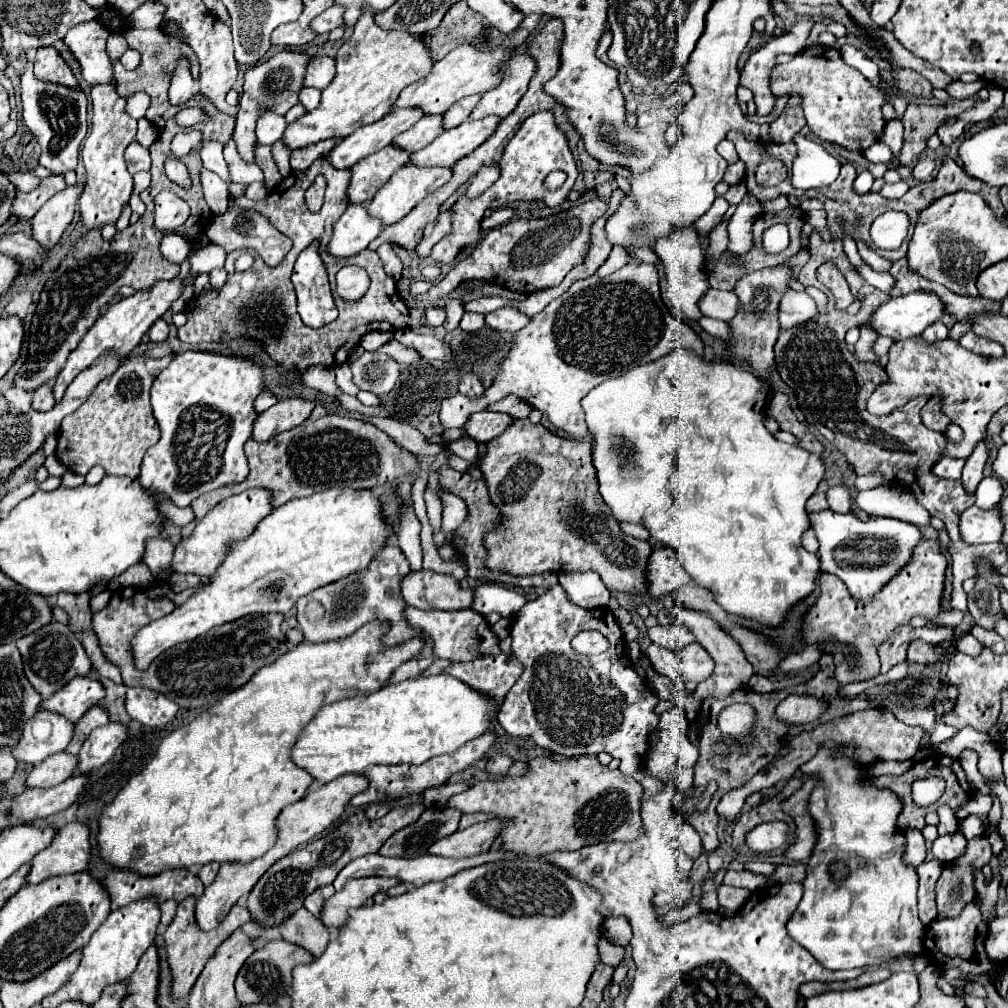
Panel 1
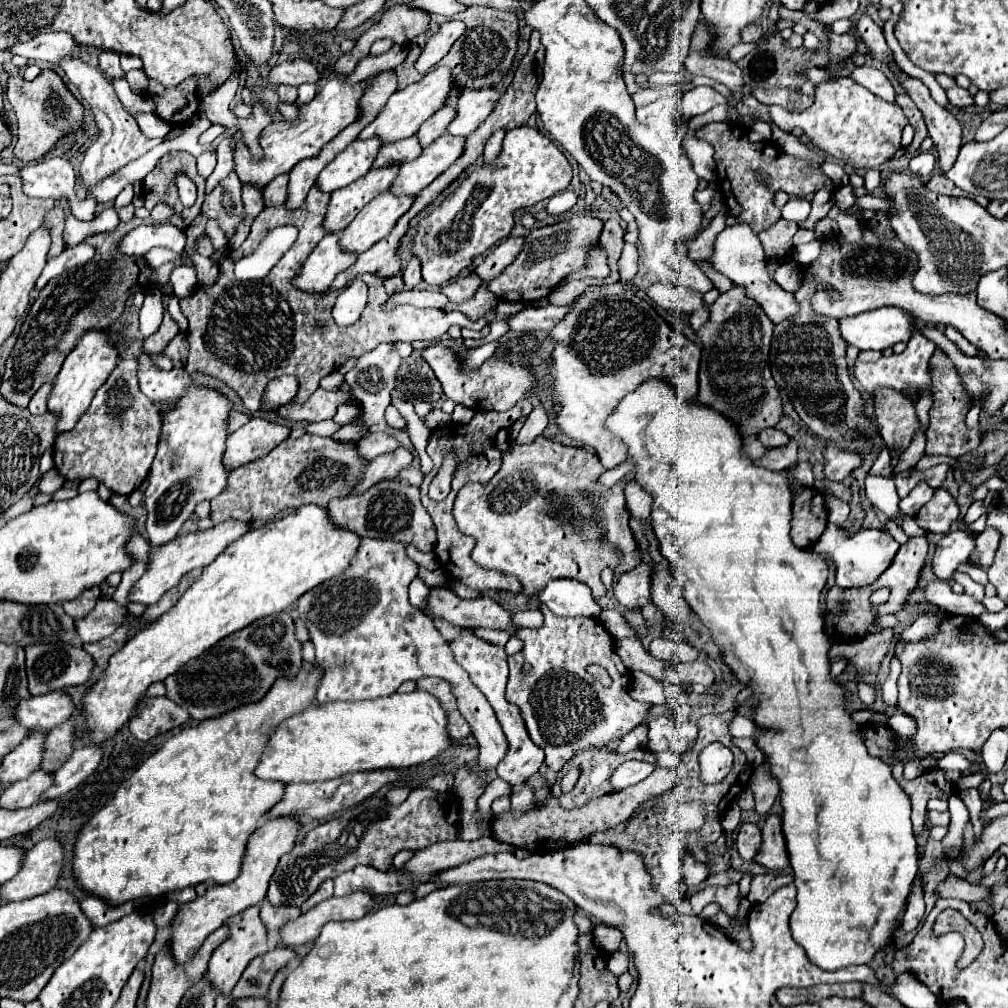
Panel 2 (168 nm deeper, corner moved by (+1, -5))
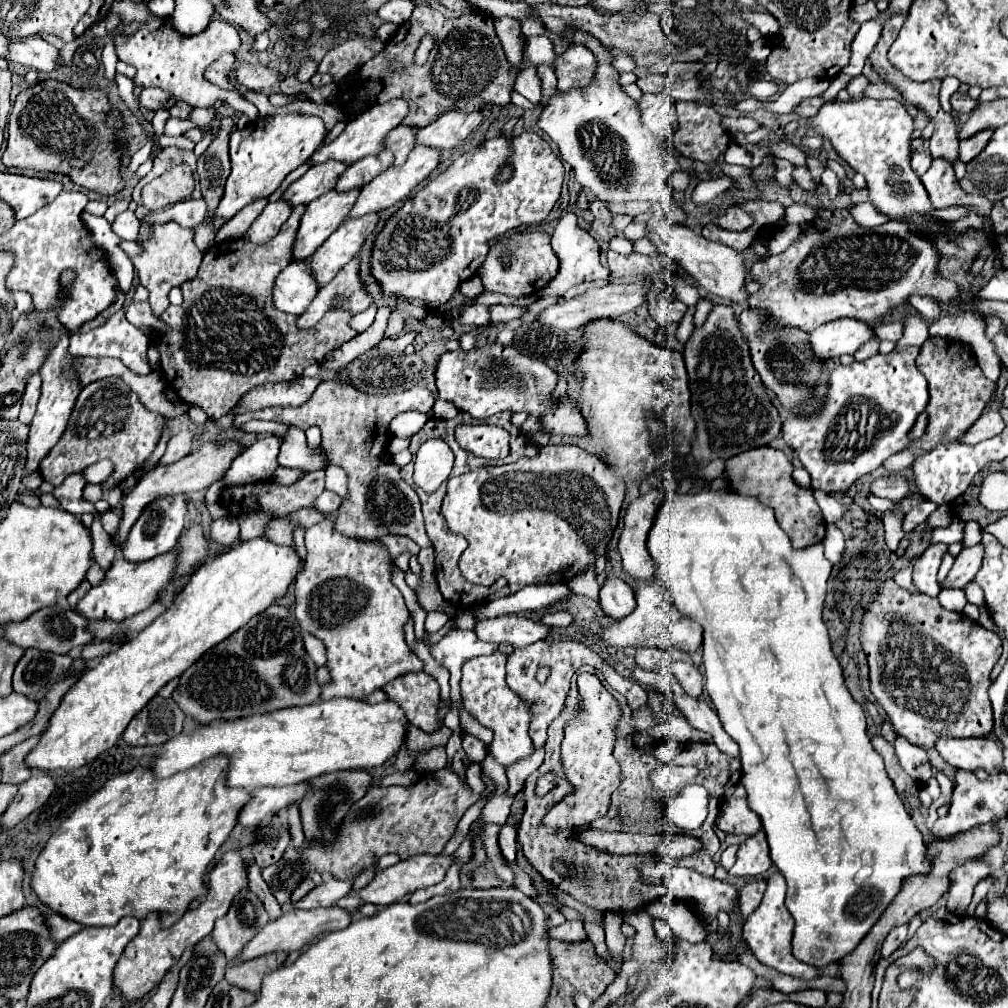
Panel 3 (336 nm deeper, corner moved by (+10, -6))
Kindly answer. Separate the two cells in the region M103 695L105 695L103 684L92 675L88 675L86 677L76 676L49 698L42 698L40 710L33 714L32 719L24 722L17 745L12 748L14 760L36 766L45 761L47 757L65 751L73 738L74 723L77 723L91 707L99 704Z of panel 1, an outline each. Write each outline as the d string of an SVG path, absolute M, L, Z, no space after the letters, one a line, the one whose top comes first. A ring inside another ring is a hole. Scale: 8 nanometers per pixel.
M76 676L49 698L42 698L40 709L56 713L56 716L63 716L71 723L77 723L91 707L99 704L103 695L105 695L103 684L95 677Z
M37 710L32 719L24 722L12 754L16 762L39 765L47 757L65 751L73 738L75 725L56 713Z

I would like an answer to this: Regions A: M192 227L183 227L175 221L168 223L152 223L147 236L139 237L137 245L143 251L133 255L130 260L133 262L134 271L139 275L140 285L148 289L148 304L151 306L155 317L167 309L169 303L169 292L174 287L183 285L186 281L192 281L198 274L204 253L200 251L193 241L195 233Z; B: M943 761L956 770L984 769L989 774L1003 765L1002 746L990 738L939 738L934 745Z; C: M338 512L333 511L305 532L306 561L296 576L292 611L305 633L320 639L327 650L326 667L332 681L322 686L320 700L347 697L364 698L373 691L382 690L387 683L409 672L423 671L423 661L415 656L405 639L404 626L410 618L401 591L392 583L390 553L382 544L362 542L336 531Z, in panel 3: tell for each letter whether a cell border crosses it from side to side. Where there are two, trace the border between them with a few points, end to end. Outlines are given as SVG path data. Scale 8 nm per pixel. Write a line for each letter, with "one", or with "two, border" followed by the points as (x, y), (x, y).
A: one
B: one
C: one

